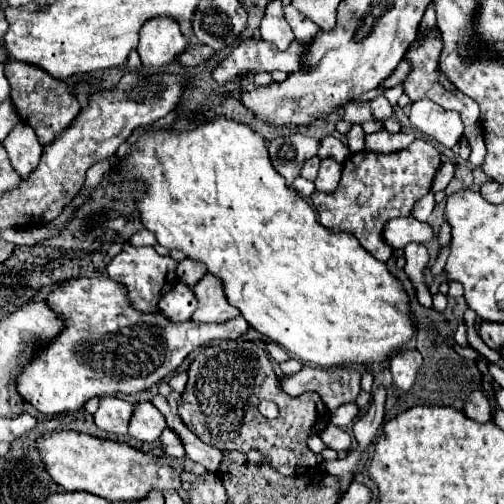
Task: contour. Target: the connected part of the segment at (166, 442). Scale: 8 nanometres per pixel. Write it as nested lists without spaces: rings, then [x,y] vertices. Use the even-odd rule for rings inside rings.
[[[163,431],[161,437],[159,437],[159,443],[161,443],[161,449],[167,457],[171,459],[183,459],[185,457],[185,451],[183,451],[183,445],[179,443],[179,437],[173,433],[173,431]]]

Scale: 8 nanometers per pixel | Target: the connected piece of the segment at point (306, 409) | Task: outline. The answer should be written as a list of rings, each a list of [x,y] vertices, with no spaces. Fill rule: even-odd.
[[[237,339],[211,343],[201,349],[189,365],[189,381],[181,393],[177,413],[203,443],[221,451],[235,449],[247,453],[249,449],[257,449],[267,455],[269,465],[281,475],[295,475],[297,465],[317,465],[317,455],[309,451],[305,439],[311,433],[321,431],[321,427],[315,427],[321,413],[321,407],[317,407],[319,401],[317,393],[305,393],[299,397],[283,393],[265,349],[251,341]],[[263,399],[277,403],[281,411],[277,419],[265,419],[259,413],[257,405]]]

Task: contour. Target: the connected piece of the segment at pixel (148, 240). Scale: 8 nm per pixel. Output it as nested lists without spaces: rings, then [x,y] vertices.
[[[143,228],[137,235],[133,235],[128,242],[135,246],[154,246],[157,243],[155,235],[151,231]]]

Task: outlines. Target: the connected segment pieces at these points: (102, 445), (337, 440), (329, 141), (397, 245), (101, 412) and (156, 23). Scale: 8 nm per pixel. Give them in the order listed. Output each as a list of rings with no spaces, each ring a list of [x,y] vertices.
[[[51,431],[35,443],[45,471],[65,491],[87,491],[107,501],[139,501],[151,489],[177,491],[181,487],[177,469],[165,465],[153,455],[139,453],[125,443],[103,441],[77,431]]]
[[[329,423],[321,433],[319,433],[319,437],[323,439],[323,443],[325,443],[325,447],[327,449],[333,449],[333,451],[347,451],[349,447],[351,447],[351,437],[343,431],[343,429],[339,429],[337,425],[333,425],[333,423]]]
[[[329,135],[329,137],[325,137],[325,139],[321,139],[321,147],[319,147],[319,159],[325,159],[325,157],[335,157],[339,163],[341,161],[345,161],[345,157],[349,155],[349,151],[347,151],[347,147],[339,141],[339,139],[335,139],[333,135]]]
[[[413,217],[389,219],[383,227],[383,239],[393,249],[403,249],[407,243],[425,243],[433,237],[433,229]]]
[[[101,397],[99,409],[93,413],[93,423],[105,433],[127,435],[131,407],[135,407],[135,405],[129,401],[121,401],[117,397]]]
[[[153,17],[139,31],[139,57],[147,67],[163,67],[175,61],[175,55],[185,51],[187,39],[179,23],[171,17]]]

